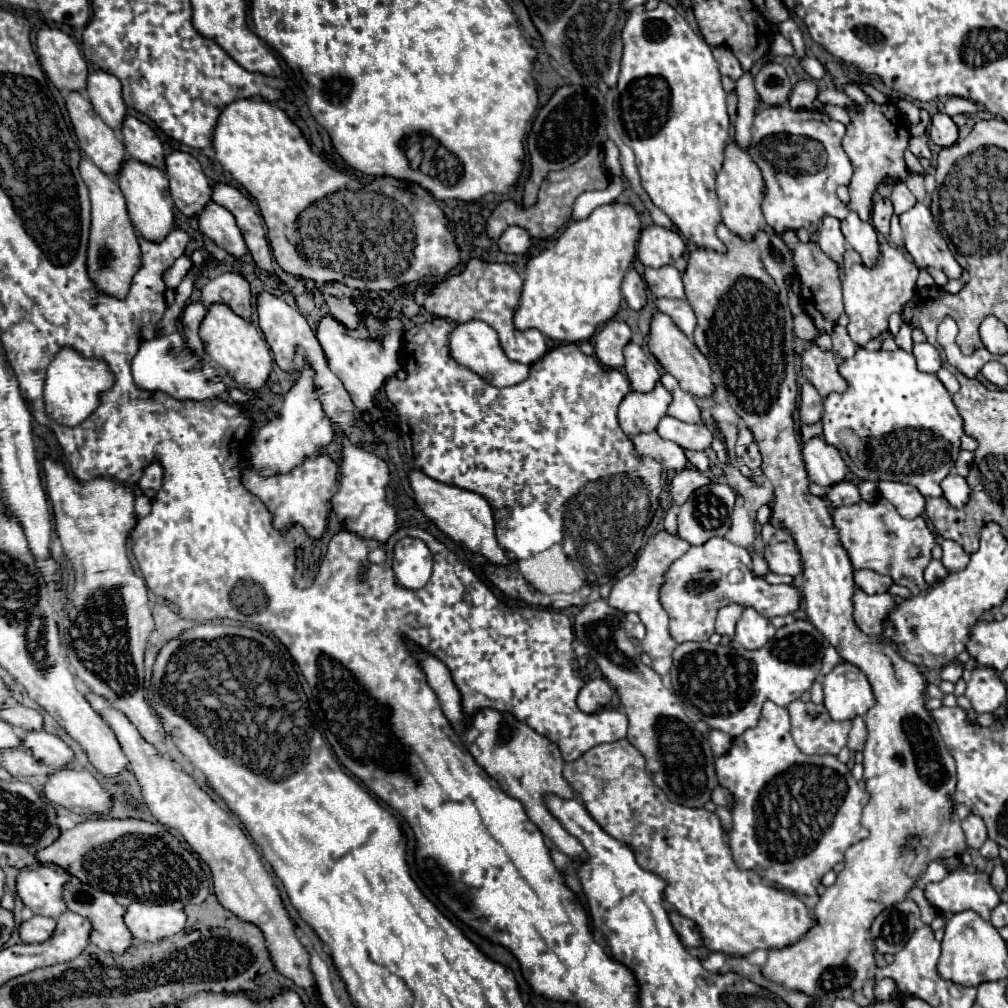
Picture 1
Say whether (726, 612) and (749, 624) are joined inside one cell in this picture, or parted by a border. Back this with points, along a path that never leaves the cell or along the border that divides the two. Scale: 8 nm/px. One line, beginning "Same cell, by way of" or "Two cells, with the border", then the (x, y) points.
Two cells, with the border (732, 639), (735, 635), (736, 625), (737, 622), (741, 619), (744, 607)

